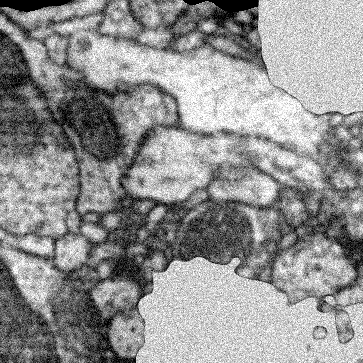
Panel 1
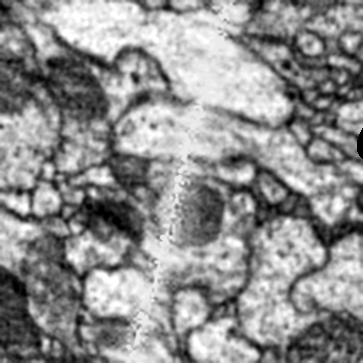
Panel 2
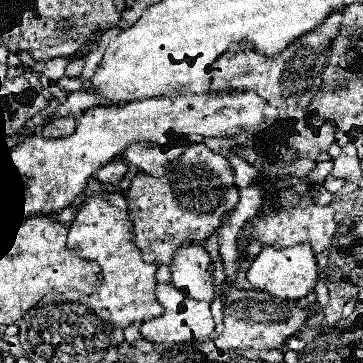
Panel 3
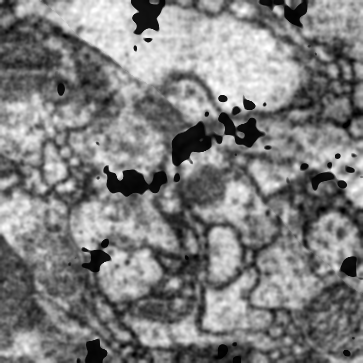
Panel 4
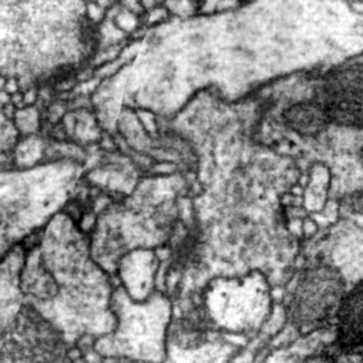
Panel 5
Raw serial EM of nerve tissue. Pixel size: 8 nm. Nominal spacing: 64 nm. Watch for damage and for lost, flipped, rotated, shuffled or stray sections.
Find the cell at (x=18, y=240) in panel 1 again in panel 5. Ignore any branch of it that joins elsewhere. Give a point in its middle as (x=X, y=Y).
(x=330, y=216)

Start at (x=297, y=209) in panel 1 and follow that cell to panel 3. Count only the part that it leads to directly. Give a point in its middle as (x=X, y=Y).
(x=113, y=174)

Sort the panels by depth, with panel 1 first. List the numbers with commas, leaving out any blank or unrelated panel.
1, 2, 3, 4, 5

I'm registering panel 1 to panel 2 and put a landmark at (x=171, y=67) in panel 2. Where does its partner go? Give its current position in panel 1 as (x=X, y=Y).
(x=189, y=106)

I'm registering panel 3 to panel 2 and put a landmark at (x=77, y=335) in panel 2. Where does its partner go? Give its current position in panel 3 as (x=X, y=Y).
(x=324, y=311)

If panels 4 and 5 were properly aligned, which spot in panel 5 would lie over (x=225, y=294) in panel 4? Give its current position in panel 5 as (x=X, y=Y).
(x=141, y=321)

